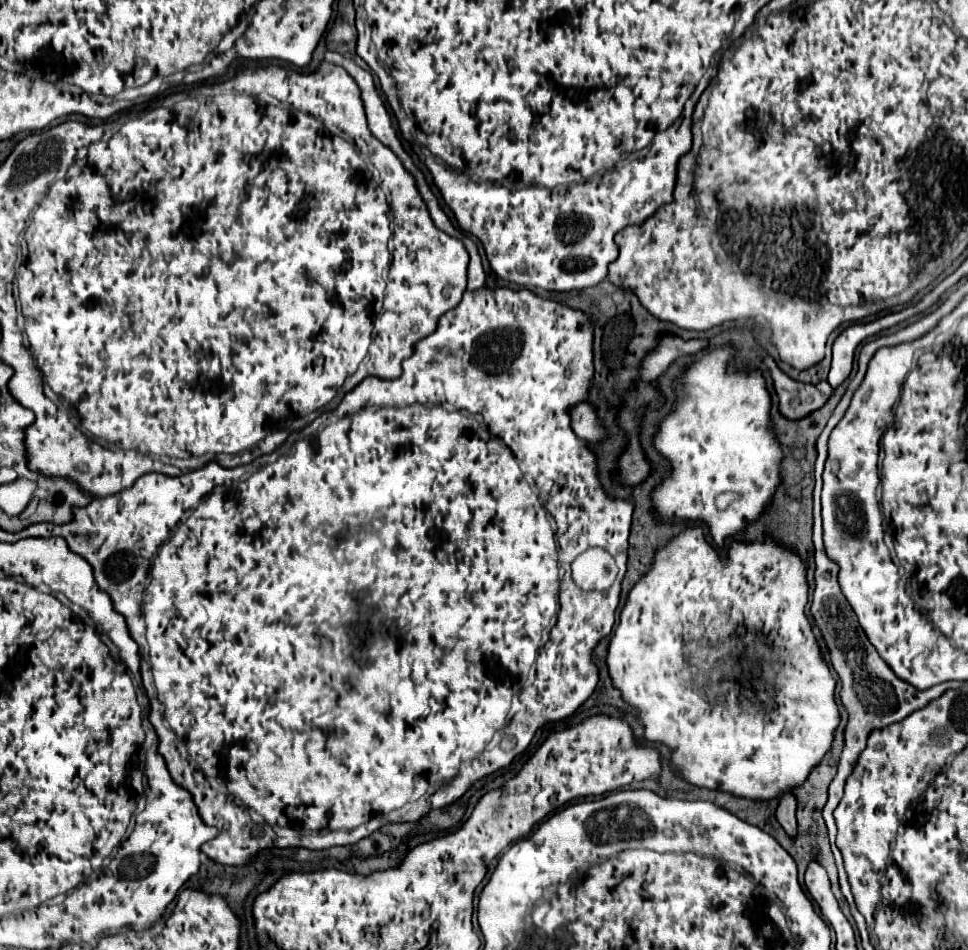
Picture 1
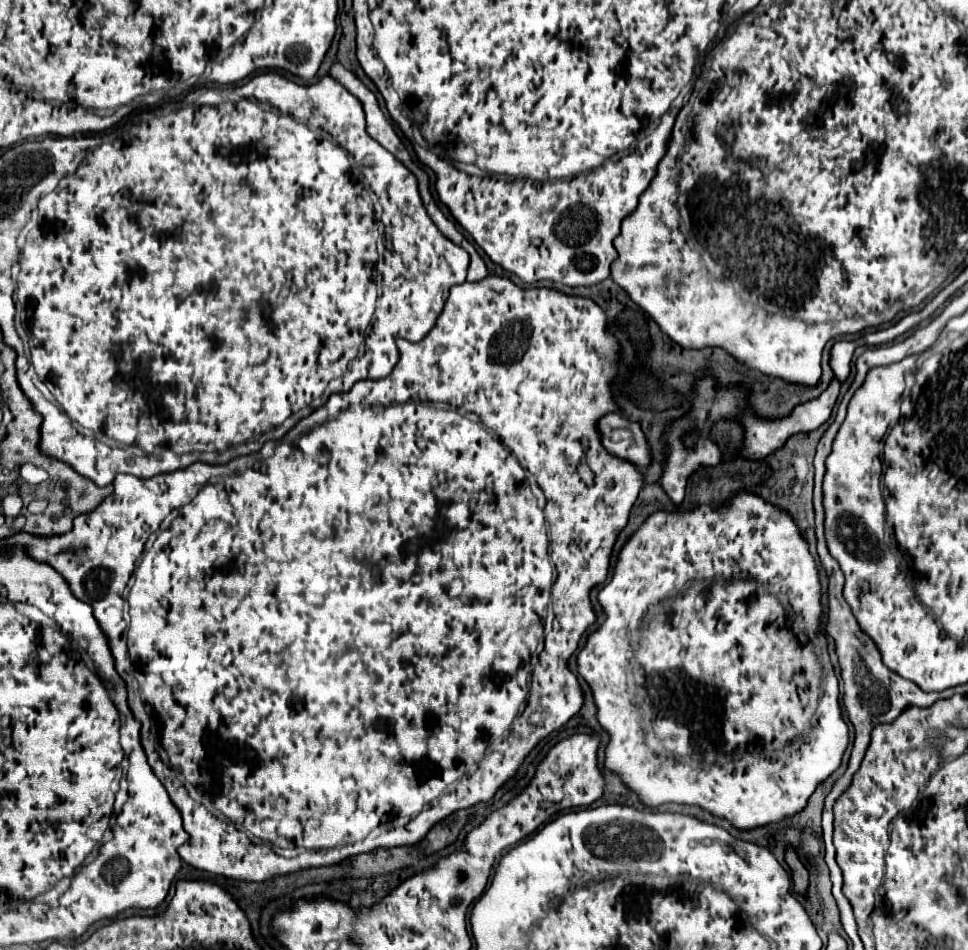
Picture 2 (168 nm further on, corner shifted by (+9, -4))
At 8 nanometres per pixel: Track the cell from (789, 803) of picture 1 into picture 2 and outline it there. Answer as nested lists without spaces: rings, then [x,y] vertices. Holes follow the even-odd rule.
[[[792,846],[786,850],[786,862],[792,870],[792,882],[794,882],[794,890],[802,896],[806,896],[808,890],[808,870],[802,866],[802,862],[798,860],[796,852],[792,850]]]

